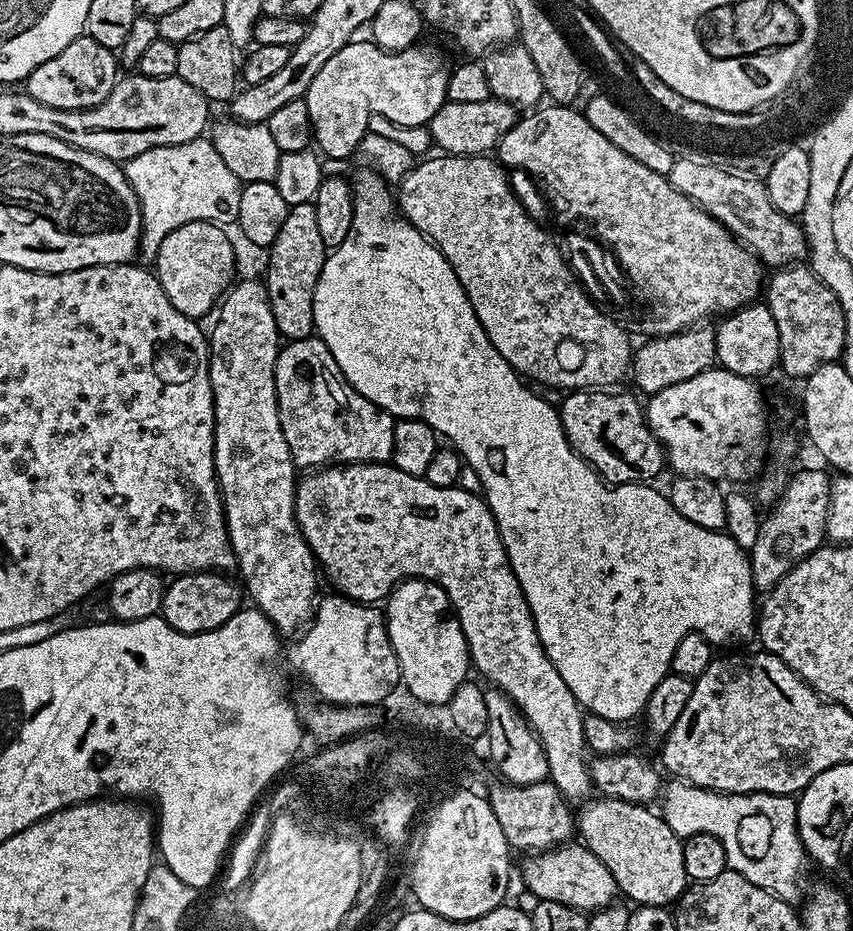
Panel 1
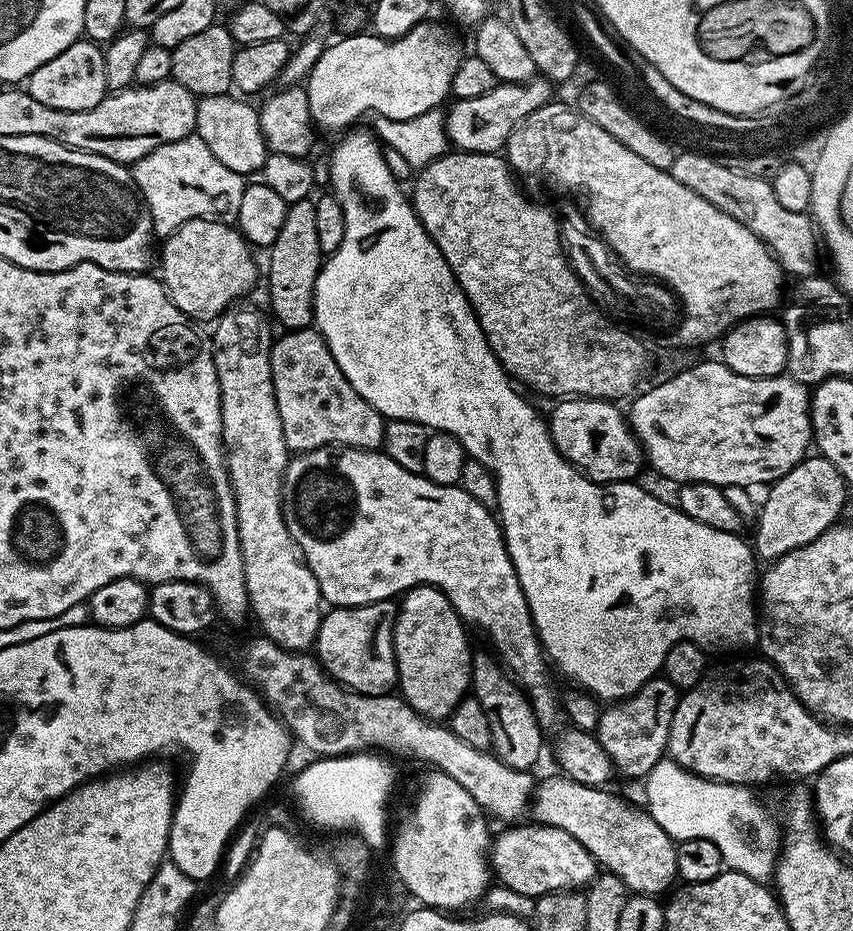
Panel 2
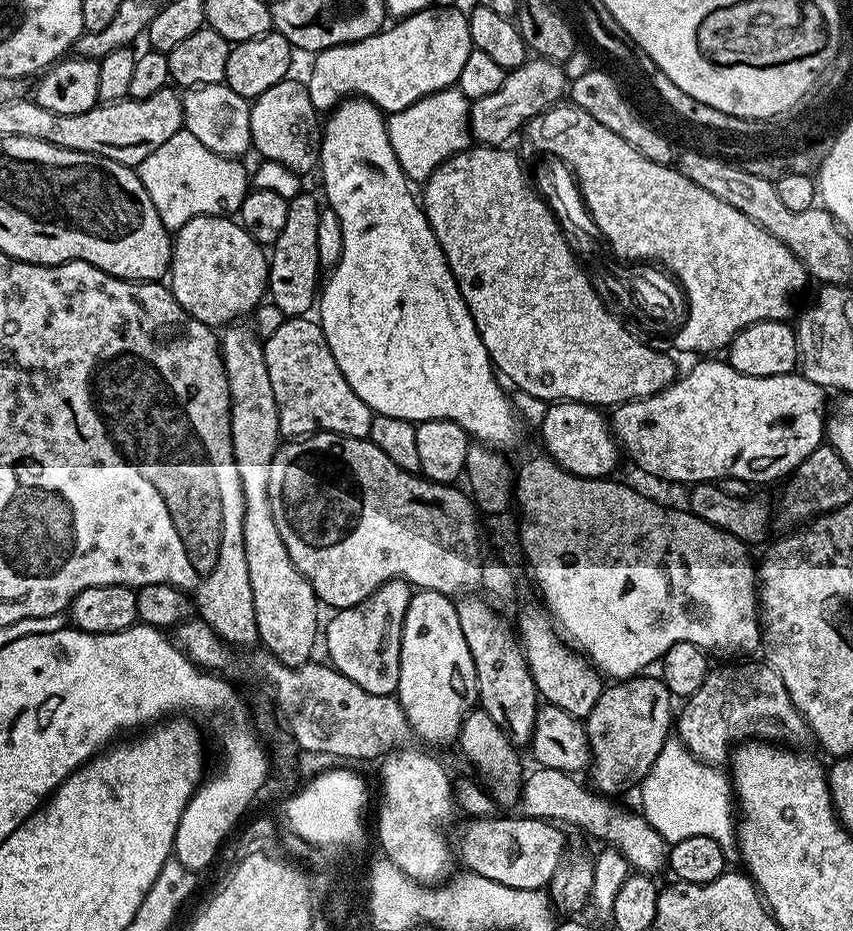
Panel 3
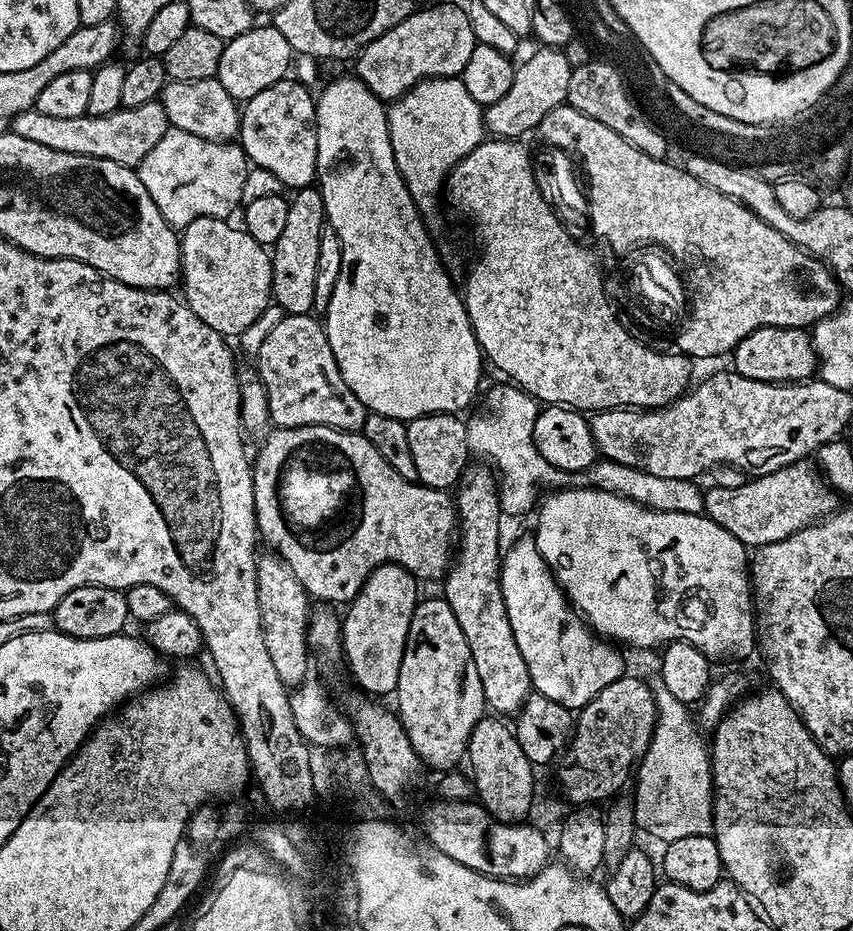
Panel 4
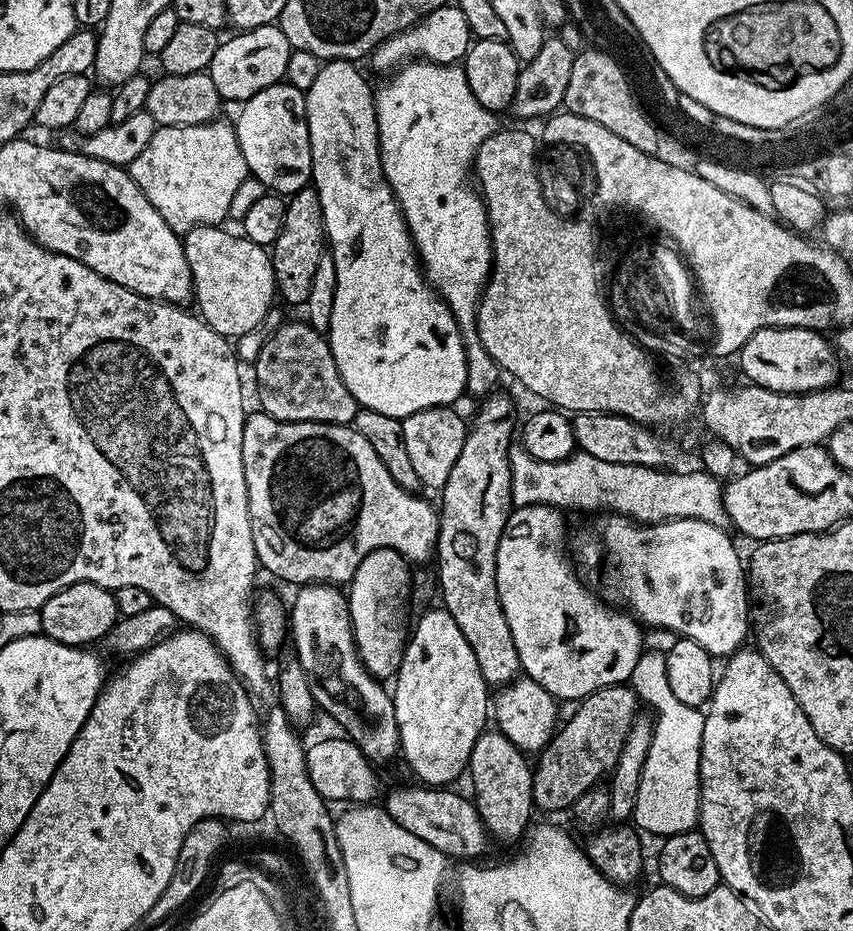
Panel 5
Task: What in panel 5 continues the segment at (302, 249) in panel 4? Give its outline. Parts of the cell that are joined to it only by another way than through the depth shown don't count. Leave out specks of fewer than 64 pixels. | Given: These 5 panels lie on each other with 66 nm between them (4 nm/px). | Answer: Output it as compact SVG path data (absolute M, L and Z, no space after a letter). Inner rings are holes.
M309 186L287 197L286 222L282 222L282 234L278 234L275 244L271 245L270 255L279 299L304 306L310 296L314 270L318 270L318 262L326 255L322 202L318 202L315 188Z

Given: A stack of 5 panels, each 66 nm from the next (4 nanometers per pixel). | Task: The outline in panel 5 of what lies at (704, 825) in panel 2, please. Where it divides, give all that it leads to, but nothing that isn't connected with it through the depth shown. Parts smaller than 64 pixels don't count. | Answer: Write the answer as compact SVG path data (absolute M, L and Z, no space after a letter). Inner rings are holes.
M641 651L630 681L637 697L656 710L650 754L646 754L642 786L638 786L634 824L641 833L653 832L659 838L667 838L679 832L693 831L700 819L700 739L704 712L694 706L686 706L686 702L680 701L674 690L670 690L664 652L648 651Z

